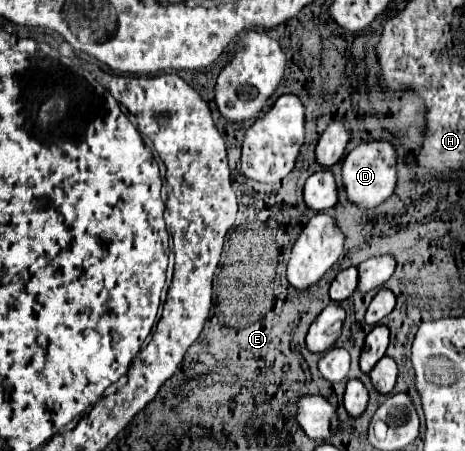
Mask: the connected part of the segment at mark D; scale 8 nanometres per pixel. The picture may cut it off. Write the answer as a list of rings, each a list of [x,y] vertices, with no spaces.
[[[371,141],[357,145],[345,159],[343,159],[343,187],[347,199],[363,209],[373,209],[381,205],[395,189],[397,181],[395,169],[395,149],[387,141]]]

